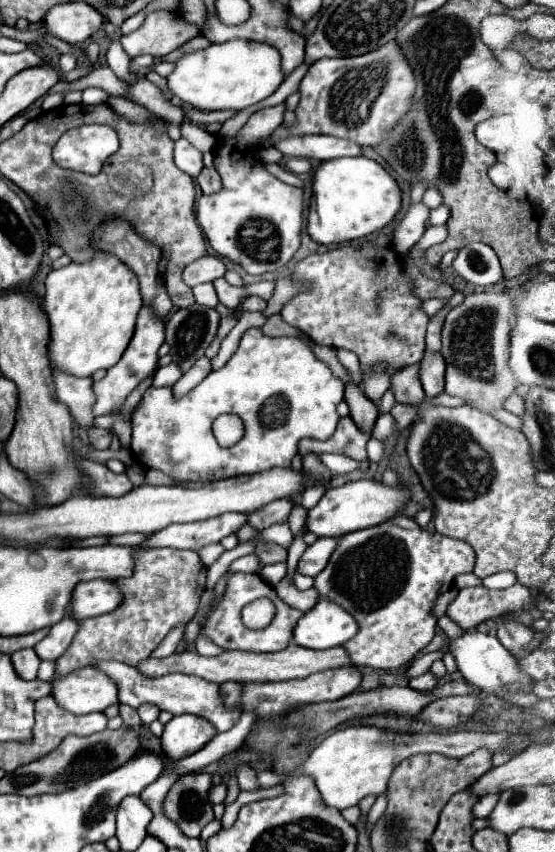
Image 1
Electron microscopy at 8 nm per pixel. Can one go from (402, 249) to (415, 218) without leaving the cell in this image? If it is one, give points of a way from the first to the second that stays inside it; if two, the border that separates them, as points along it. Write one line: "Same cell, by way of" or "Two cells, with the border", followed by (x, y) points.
Same cell, by way of (414, 235)

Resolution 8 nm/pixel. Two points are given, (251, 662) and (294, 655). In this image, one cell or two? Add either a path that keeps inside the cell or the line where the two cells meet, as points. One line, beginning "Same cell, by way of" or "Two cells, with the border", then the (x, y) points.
Same cell, by way of (273, 665)

